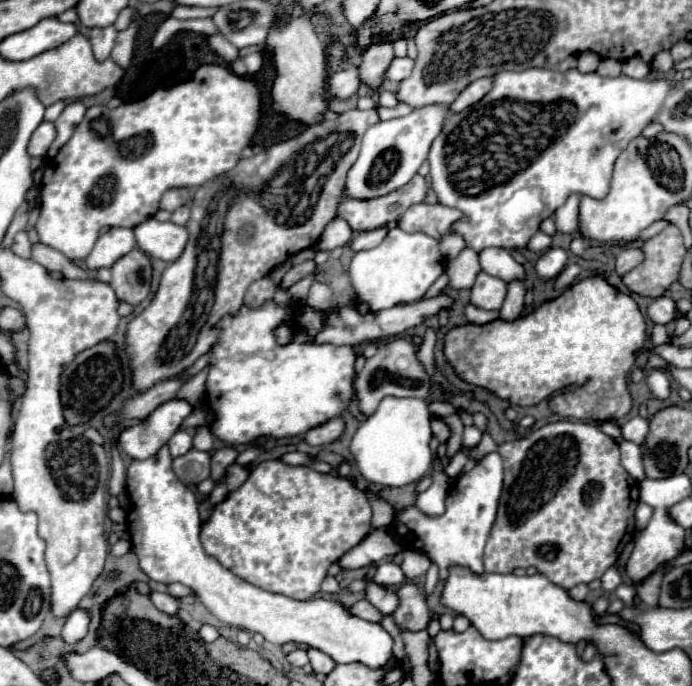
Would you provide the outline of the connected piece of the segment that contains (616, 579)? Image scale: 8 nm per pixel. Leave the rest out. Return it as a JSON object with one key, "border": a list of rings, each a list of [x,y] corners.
{"border":[[[610,567],[610,569],[604,573],[604,577],[602,577],[602,587],[604,587],[606,591],[614,591],[620,583],[622,583],[622,579],[620,579],[620,573],[616,571],[616,567]]]}

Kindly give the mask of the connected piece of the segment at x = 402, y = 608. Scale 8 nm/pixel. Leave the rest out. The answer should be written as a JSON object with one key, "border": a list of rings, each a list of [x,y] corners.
{"border":[[[404,583],[398,589],[400,605],[396,613],[392,613],[392,621],[402,631],[420,631],[428,623],[428,607],[426,597],[416,589],[414,583]]]}

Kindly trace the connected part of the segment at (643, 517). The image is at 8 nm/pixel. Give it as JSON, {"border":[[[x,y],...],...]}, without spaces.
{"border":[[[638,503],[634,517],[636,517],[636,529],[644,529],[644,525],[646,525],[646,523],[650,521],[650,517],[652,517],[652,507],[646,505],[646,503]]]}

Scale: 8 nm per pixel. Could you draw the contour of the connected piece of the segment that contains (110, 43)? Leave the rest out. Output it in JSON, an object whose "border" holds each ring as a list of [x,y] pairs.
{"border":[[[114,25],[108,27],[94,27],[90,33],[90,41],[92,41],[92,49],[98,61],[104,61],[110,57],[110,51],[114,47],[116,41],[116,29]]]}

